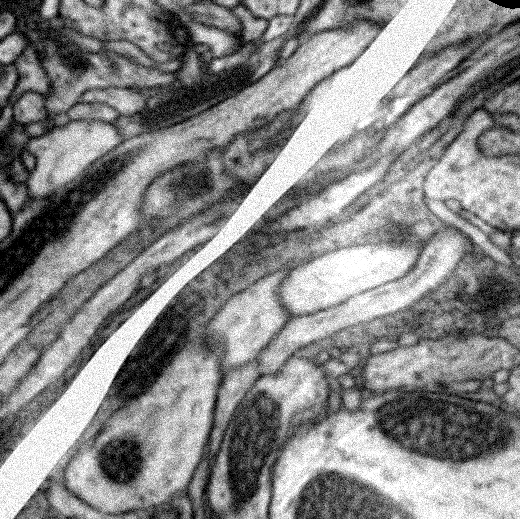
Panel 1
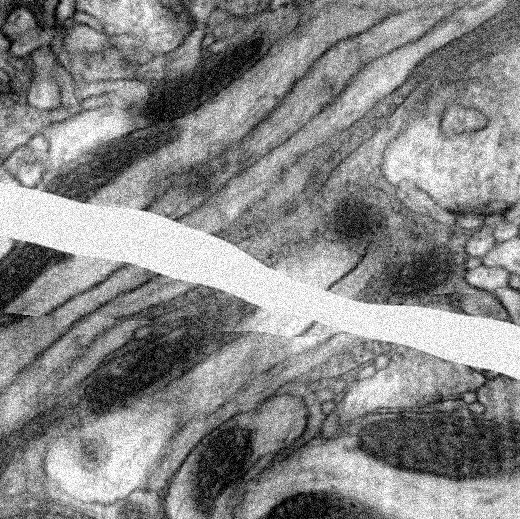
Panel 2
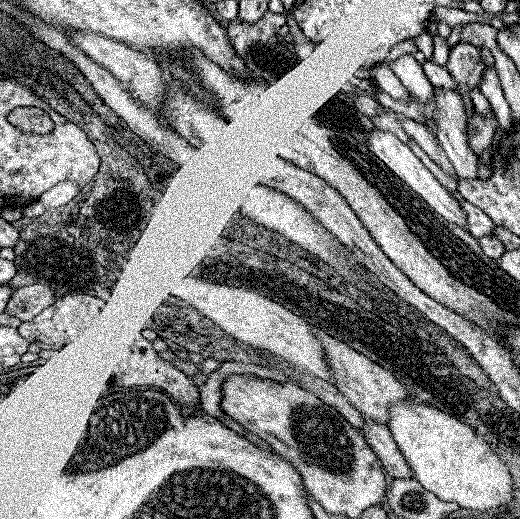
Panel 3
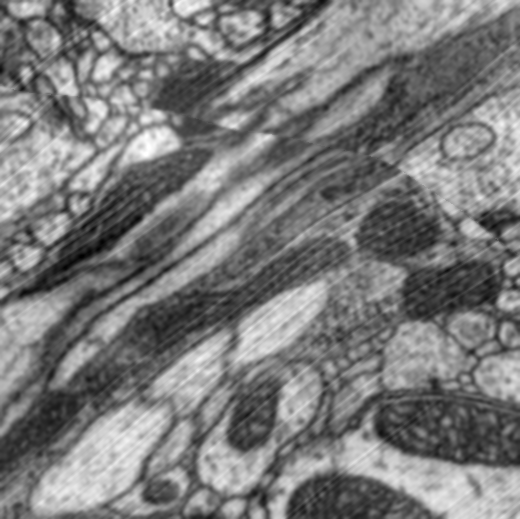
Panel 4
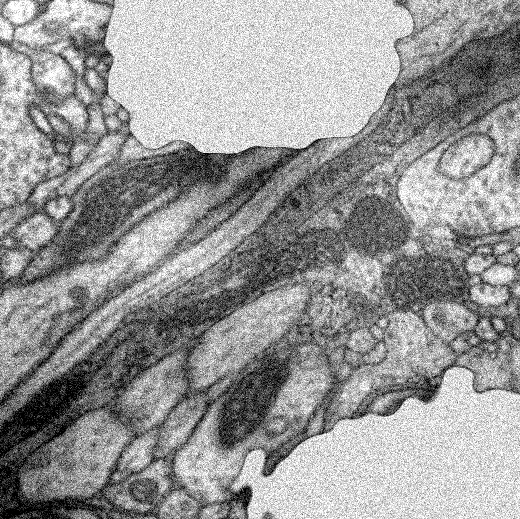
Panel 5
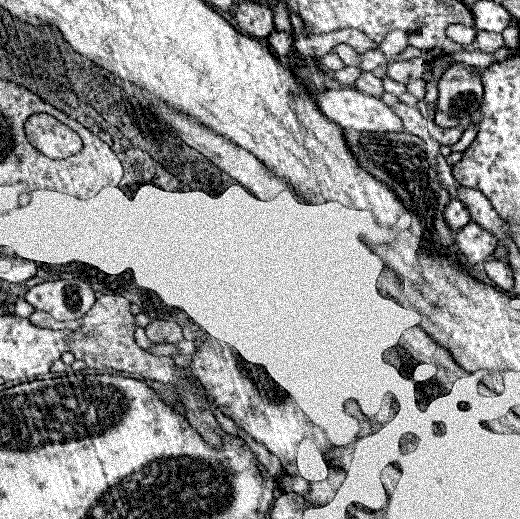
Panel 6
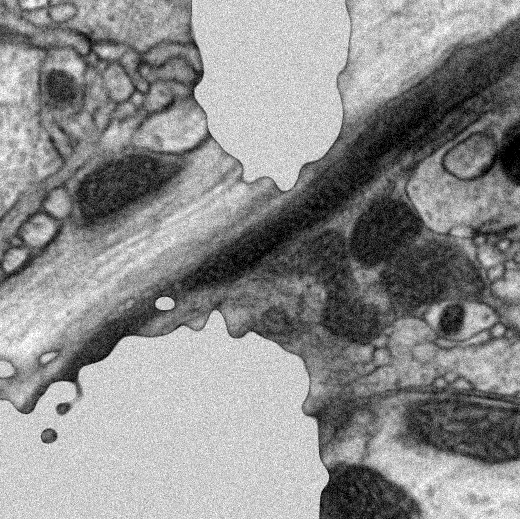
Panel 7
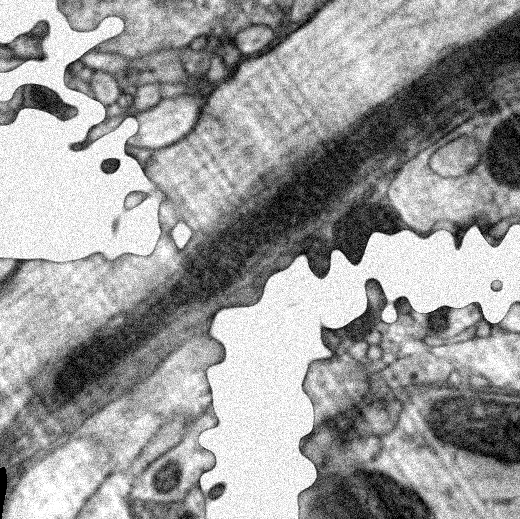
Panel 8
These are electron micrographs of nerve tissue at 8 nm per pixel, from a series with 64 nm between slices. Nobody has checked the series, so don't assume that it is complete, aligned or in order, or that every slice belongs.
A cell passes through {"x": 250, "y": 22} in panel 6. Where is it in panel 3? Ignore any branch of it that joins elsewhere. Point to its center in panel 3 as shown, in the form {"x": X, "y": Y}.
{"x": 252, "y": 9}

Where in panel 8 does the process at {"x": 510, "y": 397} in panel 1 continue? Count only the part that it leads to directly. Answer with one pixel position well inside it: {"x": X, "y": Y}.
{"x": 516, "y": 362}

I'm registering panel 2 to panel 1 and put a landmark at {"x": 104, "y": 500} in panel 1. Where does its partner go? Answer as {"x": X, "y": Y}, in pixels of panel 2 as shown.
{"x": 76, "y": 485}

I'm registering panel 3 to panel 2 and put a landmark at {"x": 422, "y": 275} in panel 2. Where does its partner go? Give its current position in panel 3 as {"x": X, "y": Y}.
{"x": 58, "y": 267}

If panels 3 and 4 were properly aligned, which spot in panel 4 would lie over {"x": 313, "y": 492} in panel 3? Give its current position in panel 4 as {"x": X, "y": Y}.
{"x": 259, "y": 481}

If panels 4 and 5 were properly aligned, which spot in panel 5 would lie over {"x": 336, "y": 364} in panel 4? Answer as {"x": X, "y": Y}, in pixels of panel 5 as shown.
{"x": 336, "y": 355}

